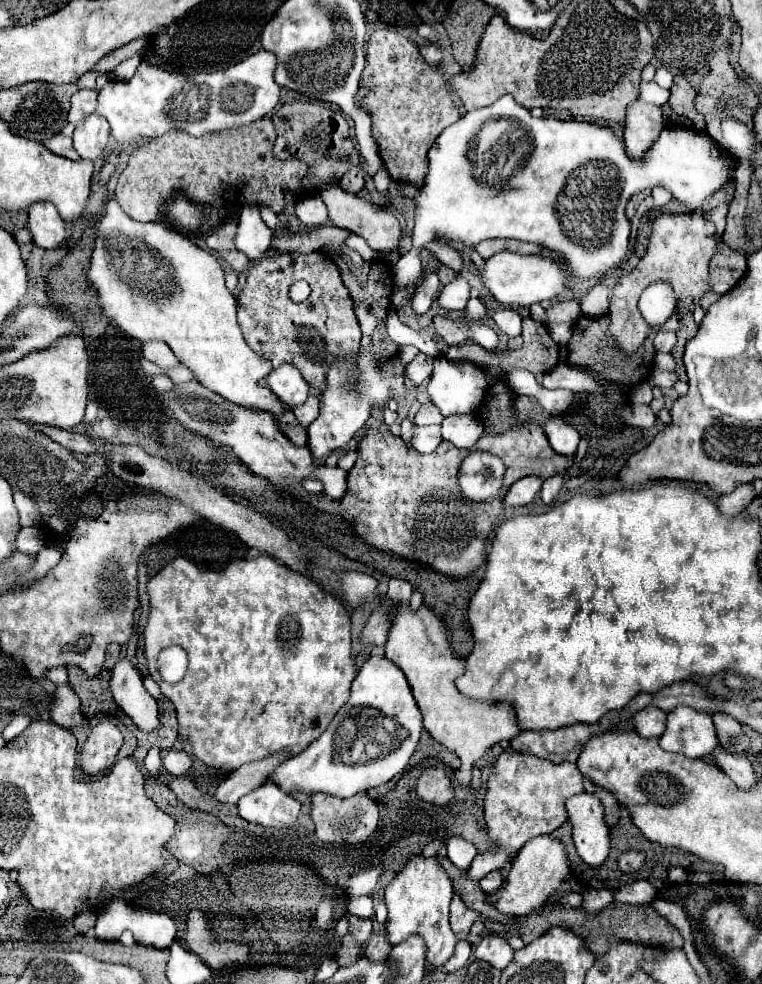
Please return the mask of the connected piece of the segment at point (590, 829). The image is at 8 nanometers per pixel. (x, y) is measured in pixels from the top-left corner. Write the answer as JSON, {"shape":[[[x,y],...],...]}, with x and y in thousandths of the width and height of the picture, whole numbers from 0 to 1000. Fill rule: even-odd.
{"shape":[[[759,807],[743,813],[751,835],[756,866],[774,880],[790,880],[801,868],[801,841],[793,833],[793,819],[780,807]]]}

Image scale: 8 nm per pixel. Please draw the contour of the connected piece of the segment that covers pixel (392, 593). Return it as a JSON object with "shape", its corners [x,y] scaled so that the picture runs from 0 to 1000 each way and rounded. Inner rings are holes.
{"shape":[[[512,587],[512,598],[509,598],[509,608],[512,608],[512,612],[517,612],[520,614],[520,610],[522,610],[522,614],[528,614],[528,612],[535,612],[538,610],[538,604],[541,604],[541,593],[538,591],[533,591],[533,589],[525,589],[525,587]]]}

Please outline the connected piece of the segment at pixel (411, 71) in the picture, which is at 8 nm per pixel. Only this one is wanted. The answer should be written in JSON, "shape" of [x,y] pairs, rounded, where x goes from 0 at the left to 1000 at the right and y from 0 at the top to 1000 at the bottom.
{"shape":[[[493,30],[483,41],[480,69],[475,73],[472,87],[486,89],[475,108],[488,120],[488,138],[496,144],[499,161],[501,161],[512,181],[520,185],[530,183],[530,185],[551,189],[559,179],[559,173],[562,173],[562,163],[559,163],[562,150],[570,146],[570,142],[577,138],[577,134],[583,130],[588,130],[591,126],[596,126],[604,120],[601,110],[596,108],[596,104],[588,98],[588,85],[585,85],[583,75],[577,73],[577,69],[559,65],[559,61],[554,59],[551,51],[549,51],[549,45],[541,43],[538,39],[530,39],[528,35],[514,33],[514,30]]]}

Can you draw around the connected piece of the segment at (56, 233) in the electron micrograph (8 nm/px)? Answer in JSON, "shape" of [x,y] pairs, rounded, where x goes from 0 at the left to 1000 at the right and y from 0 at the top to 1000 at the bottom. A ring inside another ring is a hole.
{"shape":[[[45,205],[37,211],[37,234],[52,252],[76,252],[87,244],[87,230],[66,205]]]}

